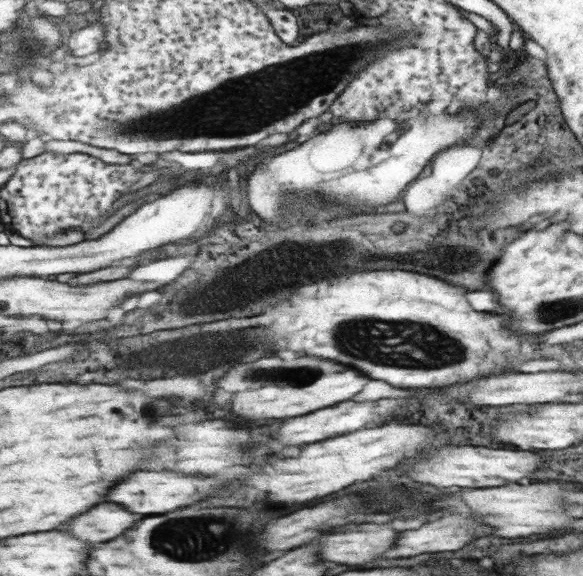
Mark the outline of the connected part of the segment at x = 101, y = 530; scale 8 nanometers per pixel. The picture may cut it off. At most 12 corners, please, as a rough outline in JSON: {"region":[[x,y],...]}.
{"region":[[106,502],[68,530],[86,542],[124,536],[144,516]]}

